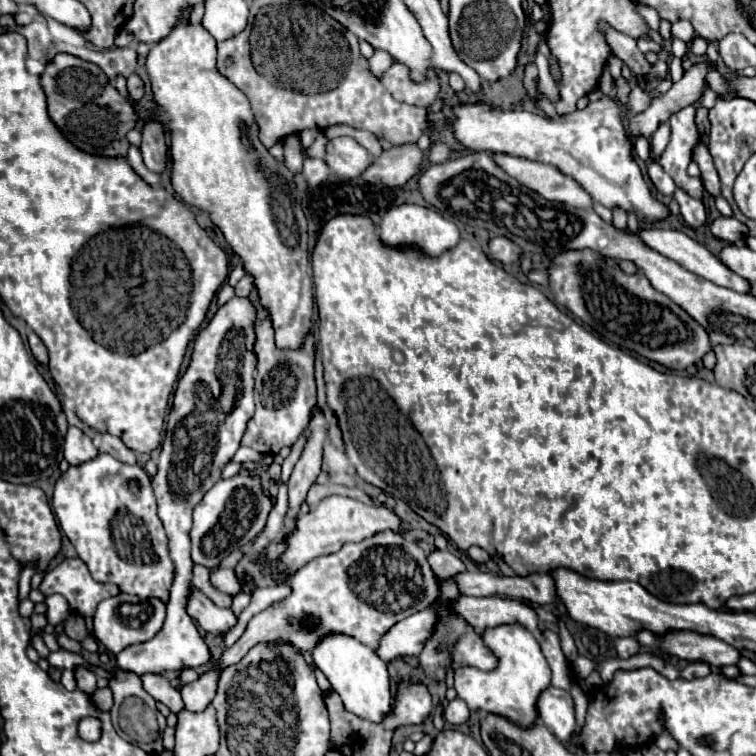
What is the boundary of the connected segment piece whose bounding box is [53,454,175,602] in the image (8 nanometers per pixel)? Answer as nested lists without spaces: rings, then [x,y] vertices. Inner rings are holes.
[[[97,454],[93,460],[87,460],[79,466],[69,466],[69,470],[63,472],[55,484],[53,512],[61,532],[71,540],[79,558],[87,564],[91,576],[97,582],[113,582],[121,588],[121,592],[135,594],[139,598],[157,596],[163,602],[167,602],[175,568],[173,560],[169,558],[167,534],[157,516],[151,478],[141,466],[123,464],[111,454]],[[119,510],[143,518],[143,522],[149,528],[155,562],[129,562],[119,558],[111,538],[111,520]]]

